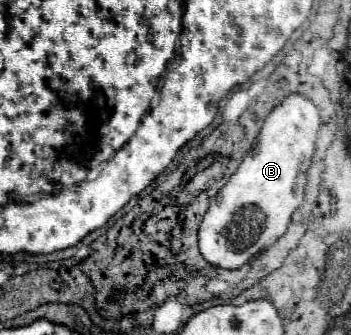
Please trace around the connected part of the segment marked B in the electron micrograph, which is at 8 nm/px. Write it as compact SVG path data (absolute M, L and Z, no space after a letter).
M289 94L263 122L255 146L219 190L199 226L199 250L207 262L219 268L241 268L285 234L293 212L303 202L307 168L313 158L319 132L319 110L301 96Z

